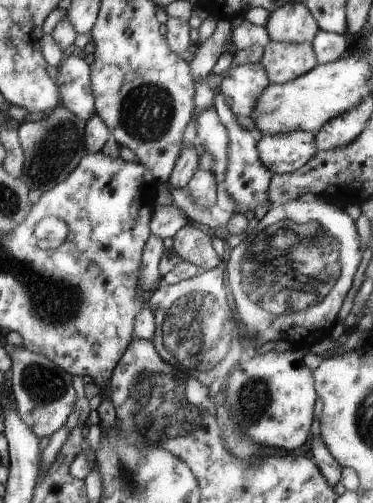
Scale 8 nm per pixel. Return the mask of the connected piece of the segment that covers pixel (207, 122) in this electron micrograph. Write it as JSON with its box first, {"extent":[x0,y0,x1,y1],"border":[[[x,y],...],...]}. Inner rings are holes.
{"extent":[196,103,228,184],"border":[[[214,103],[209,108],[202,110],[196,116],[196,140],[197,145],[205,149],[204,168],[212,171],[218,184],[225,181],[226,167],[228,163],[228,129],[216,111]]]}

